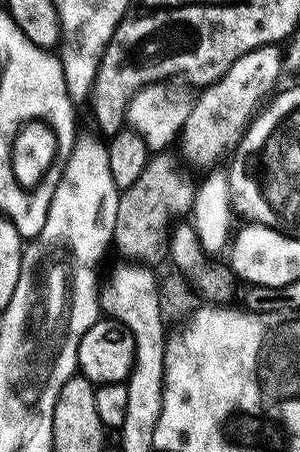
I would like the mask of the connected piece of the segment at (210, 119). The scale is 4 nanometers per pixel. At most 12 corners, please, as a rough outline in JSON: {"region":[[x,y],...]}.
{"region":[[276,44],[239,56],[194,98],[177,141],[219,161],[282,76]]}

